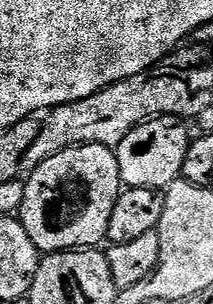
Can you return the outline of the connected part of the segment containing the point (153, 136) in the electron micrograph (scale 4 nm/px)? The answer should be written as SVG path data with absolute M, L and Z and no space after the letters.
M158 118L146 120L123 142L118 144L115 151L119 162L119 174L125 188L156 188L168 189L181 176L183 162L191 143L191 135L184 128L182 121L177 118Z

